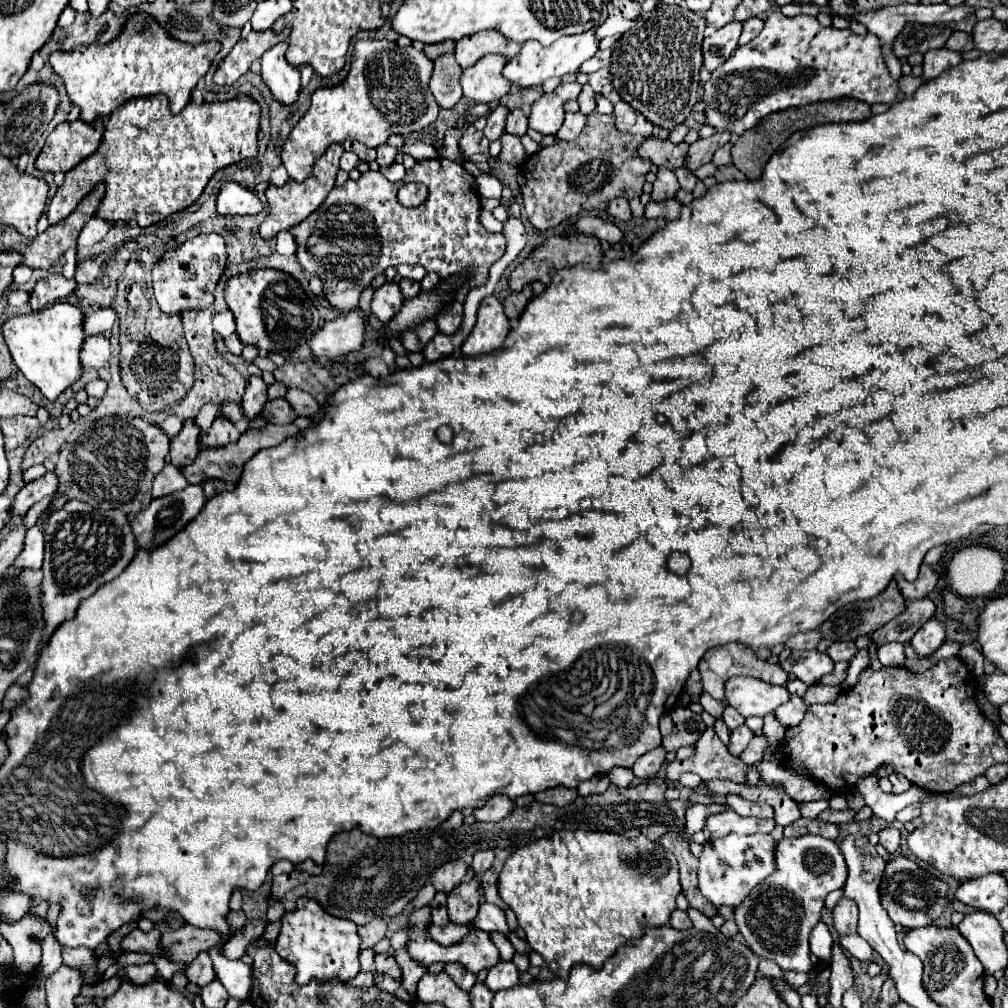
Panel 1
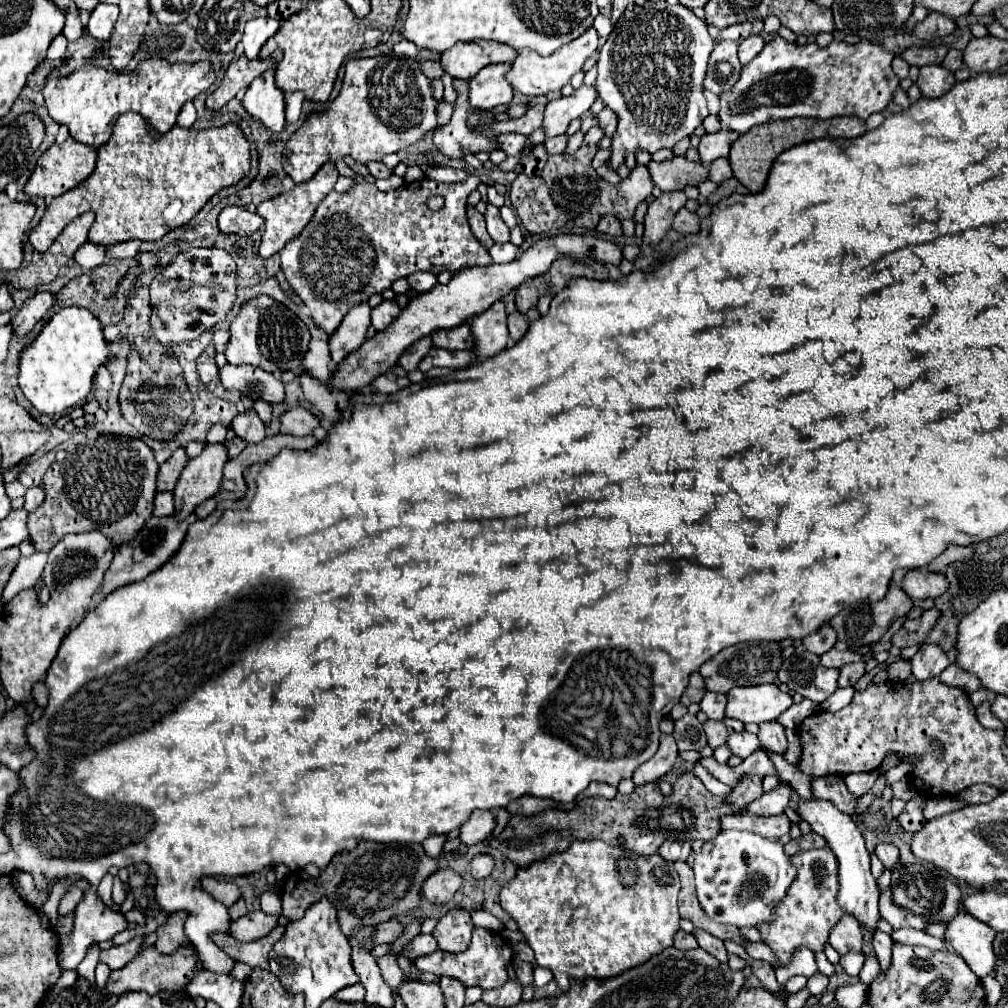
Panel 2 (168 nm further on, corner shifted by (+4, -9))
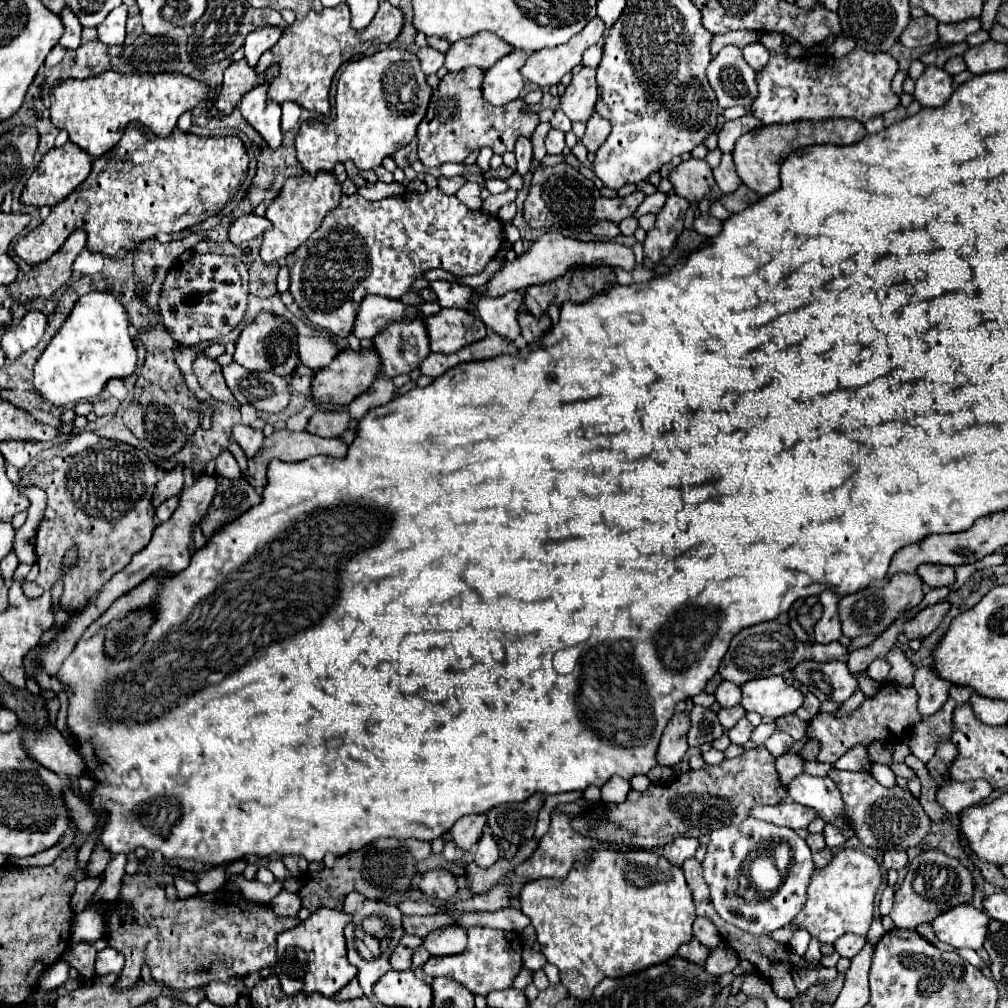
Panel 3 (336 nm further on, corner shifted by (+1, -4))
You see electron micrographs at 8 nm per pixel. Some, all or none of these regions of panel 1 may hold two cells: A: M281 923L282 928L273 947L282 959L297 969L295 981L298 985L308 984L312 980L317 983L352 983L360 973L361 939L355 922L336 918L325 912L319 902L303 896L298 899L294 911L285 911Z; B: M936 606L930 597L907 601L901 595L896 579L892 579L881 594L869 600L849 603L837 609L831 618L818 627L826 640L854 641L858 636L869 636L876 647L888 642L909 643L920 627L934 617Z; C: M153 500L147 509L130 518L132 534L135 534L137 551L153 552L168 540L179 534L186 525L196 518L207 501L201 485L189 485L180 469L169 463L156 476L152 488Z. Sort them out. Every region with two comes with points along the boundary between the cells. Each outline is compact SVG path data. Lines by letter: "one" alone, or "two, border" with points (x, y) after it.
A: one
B: two, border (907, 601), (902, 611), (868, 635)
C: two, border (189, 485), (166, 495), (153, 498)

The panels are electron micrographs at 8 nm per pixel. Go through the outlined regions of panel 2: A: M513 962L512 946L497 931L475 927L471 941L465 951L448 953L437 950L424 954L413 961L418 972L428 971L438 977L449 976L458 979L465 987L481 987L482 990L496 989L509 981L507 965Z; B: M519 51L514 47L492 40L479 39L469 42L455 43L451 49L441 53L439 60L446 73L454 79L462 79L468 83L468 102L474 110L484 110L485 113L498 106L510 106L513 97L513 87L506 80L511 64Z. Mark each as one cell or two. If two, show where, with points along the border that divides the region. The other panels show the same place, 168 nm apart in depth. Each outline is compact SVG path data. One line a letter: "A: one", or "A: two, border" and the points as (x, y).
A: one
B: two, border (510, 64), (507, 62), (490, 63), (483, 66), (467, 82)

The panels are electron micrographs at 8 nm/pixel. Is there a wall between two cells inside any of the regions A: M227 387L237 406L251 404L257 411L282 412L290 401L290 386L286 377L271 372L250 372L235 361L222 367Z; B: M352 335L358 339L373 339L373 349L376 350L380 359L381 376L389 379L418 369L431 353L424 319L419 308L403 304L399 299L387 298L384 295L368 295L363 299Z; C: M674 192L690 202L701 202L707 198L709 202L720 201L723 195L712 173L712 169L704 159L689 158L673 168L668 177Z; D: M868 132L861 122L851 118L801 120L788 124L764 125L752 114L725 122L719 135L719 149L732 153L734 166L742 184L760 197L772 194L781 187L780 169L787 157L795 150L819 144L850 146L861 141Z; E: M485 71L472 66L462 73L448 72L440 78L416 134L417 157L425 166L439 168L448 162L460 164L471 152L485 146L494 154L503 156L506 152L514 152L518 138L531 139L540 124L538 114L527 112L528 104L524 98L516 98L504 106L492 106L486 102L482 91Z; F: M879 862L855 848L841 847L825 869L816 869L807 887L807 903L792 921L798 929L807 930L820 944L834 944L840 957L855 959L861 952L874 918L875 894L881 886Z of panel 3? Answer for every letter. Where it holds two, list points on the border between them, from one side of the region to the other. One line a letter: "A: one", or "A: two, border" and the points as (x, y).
A: one
B: two, border (421, 317), (417, 316), (410, 321), (392, 322), (371, 338)
C: one
D: two, border (763, 125), (745, 133), (735, 143), (732, 153)
E: one
F: two, border (865, 938), (848, 932), (840, 936), (834, 943)

